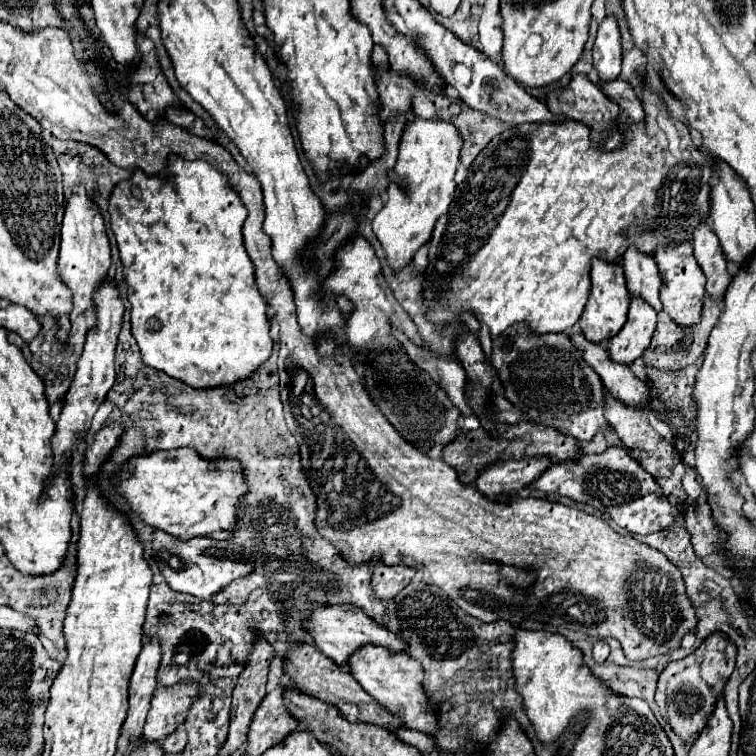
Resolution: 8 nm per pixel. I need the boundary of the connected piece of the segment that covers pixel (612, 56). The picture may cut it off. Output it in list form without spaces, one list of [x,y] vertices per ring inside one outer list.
[[[606,16],[600,22],[598,36],[594,42],[594,68],[598,70],[600,80],[614,80],[620,76],[622,62],[622,44],[620,28],[614,16]]]

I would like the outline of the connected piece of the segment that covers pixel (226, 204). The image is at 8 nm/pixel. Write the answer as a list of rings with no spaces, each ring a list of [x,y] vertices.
[[[178,156],[170,158],[170,174],[174,178],[168,178],[166,182],[162,178],[148,178],[146,174],[142,174],[142,170],[136,170],[132,174],[130,180],[120,182],[112,196],[110,196],[110,224],[112,224],[112,232],[116,236],[118,242],[118,250],[120,250],[120,260],[124,264],[124,276],[126,276],[126,284],[128,284],[128,300],[132,304],[132,336],[136,338],[140,352],[142,352],[142,362],[168,374],[170,378],[176,378],[180,382],[186,382],[186,386],[196,388],[196,390],[204,390],[204,388],[218,388],[218,386],[232,386],[234,382],[246,380],[250,378],[250,374],[254,374],[254,370],[258,370],[258,366],[262,362],[266,362],[272,354],[272,338],[270,338],[270,318],[268,318],[268,302],[266,298],[260,296],[258,286],[254,286],[254,264],[250,262],[250,258],[246,258],[246,246],[242,246],[242,224],[246,218],[246,206],[242,204],[242,200],[238,198],[238,192],[230,186],[228,178],[224,178],[224,174],[220,174],[212,164],[208,164],[206,160],[184,160]]]

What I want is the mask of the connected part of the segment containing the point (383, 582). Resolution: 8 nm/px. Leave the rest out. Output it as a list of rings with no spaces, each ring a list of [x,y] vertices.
[[[376,562],[372,570],[372,590],[378,598],[394,598],[410,584],[414,574],[416,570],[410,570],[410,566],[386,566]]]

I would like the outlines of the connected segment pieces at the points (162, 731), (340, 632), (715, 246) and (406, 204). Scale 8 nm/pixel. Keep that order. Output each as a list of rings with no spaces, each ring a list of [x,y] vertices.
[[[196,682],[158,688],[148,710],[144,736],[148,740],[162,740],[164,736],[170,736],[186,720],[186,714],[198,696],[202,696],[202,690]]]
[[[340,604],[340,606],[318,606],[312,616],[306,620],[306,630],[314,636],[316,648],[334,660],[336,664],[346,666],[350,654],[358,652],[358,648],[372,644],[372,646],[386,646],[388,650],[402,650],[406,652],[406,642],[402,642],[396,634],[390,634],[384,626],[378,626],[370,616],[366,616],[358,606]]]
[[[704,222],[694,232],[694,258],[702,272],[706,274],[706,292],[710,298],[718,300],[726,294],[726,286],[730,286],[730,274],[726,256],[720,248],[720,242],[716,234],[710,230],[710,226]]]
[[[414,118],[414,122],[410,122],[404,128],[394,172],[402,180],[406,178],[410,190],[404,194],[396,184],[390,184],[388,200],[372,220],[374,234],[382,242],[386,250],[386,260],[394,270],[400,270],[412,260],[416,250],[430,240],[436,220],[442,214],[446,214],[456,190],[454,174],[458,168],[460,148],[462,148],[462,138],[458,138],[458,130],[454,128],[452,122],[440,118],[432,120]]]

